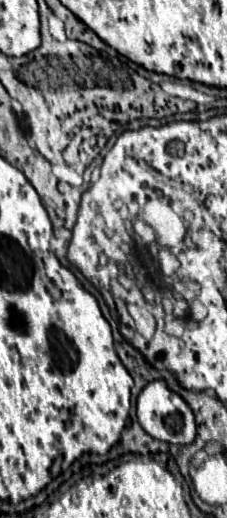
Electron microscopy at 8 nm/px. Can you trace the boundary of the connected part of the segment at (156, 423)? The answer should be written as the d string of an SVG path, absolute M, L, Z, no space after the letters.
M164 379L150 381L142 393L138 395L138 421L142 429L152 435L154 439L166 441L166 443L176 443L176 445L188 445L196 437L196 423L194 423L194 413L188 407L188 403L174 393Z

